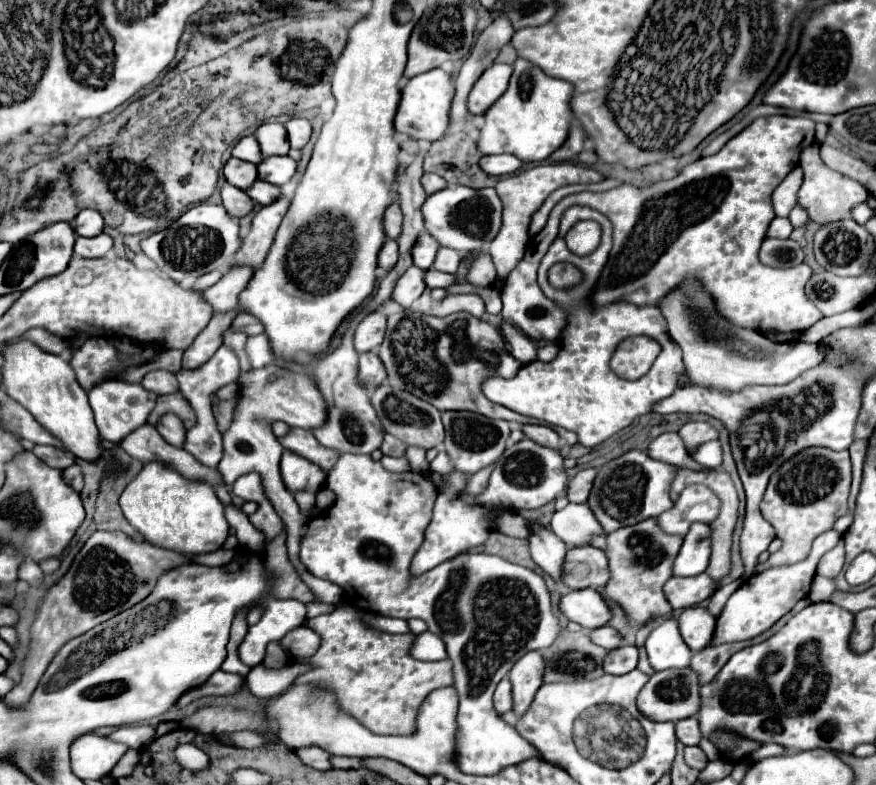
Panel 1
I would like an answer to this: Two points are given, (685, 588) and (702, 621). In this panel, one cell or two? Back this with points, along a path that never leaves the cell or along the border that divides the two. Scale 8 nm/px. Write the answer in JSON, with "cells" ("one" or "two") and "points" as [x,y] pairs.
{"cells":"two","points":[[678,613],[684,611],[686,608],[691,608],[692,606],[706,604]]}

